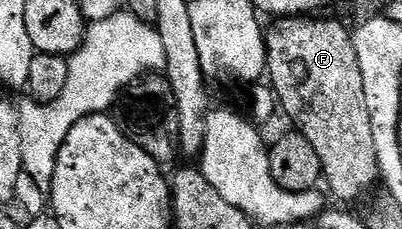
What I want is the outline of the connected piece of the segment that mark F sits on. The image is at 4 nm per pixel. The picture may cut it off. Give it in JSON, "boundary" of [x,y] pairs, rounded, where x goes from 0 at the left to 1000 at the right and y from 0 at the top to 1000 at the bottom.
{"boundary":[[[701,74],[682,122],[659,140],[662,166],[662,314],[669,376],[677,384],[689,463],[724,520],[729,568],[746,576],[784,642],[801,721],[803,786],[828,852],[851,878],[896,865],[930,799],[943,786],[943,721],[935,703],[935,616],[925,616],[925,528],[915,511],[915,441],[905,441],[905,336],[896,323],[896,266],[886,249],[886,197],[873,122],[858,118],[841,83],[781,83],[791,74]]]}

